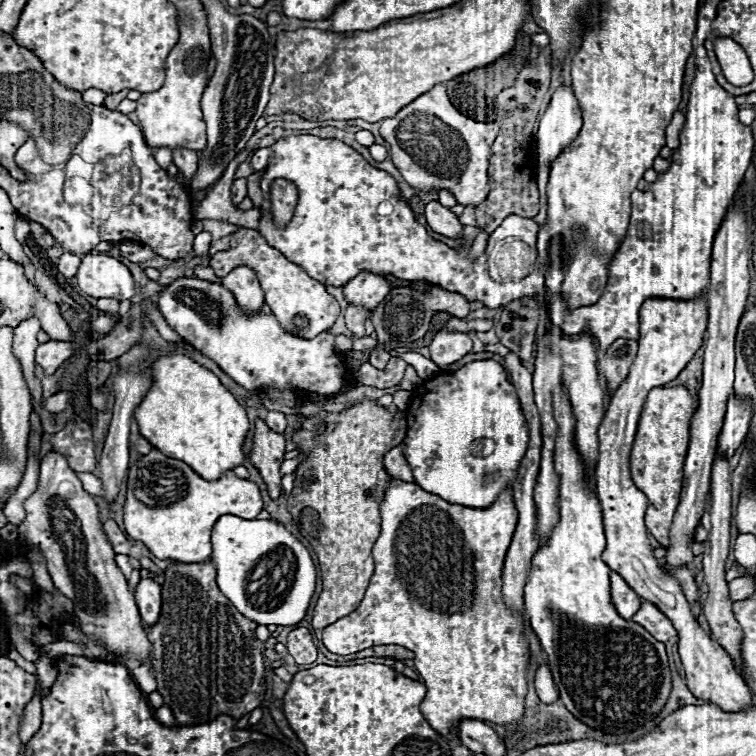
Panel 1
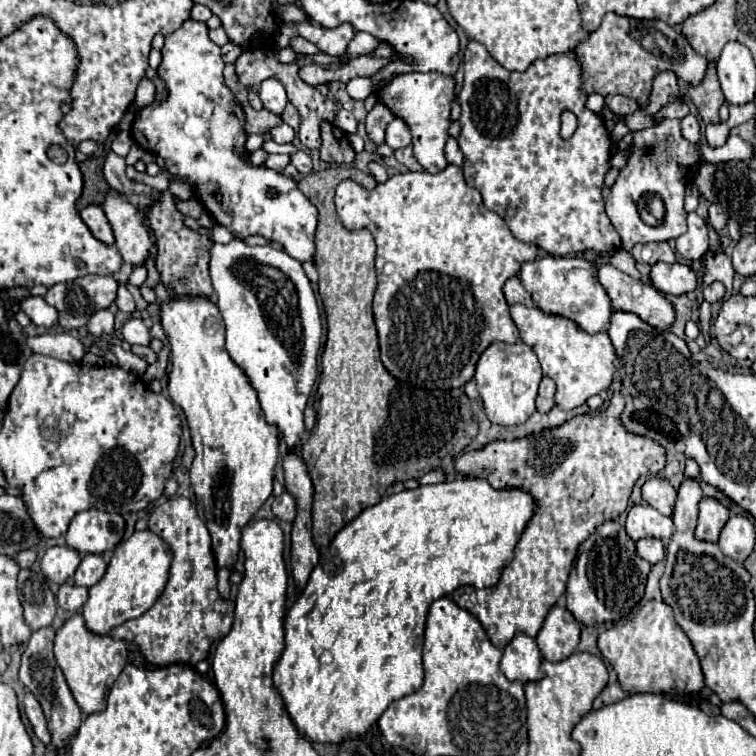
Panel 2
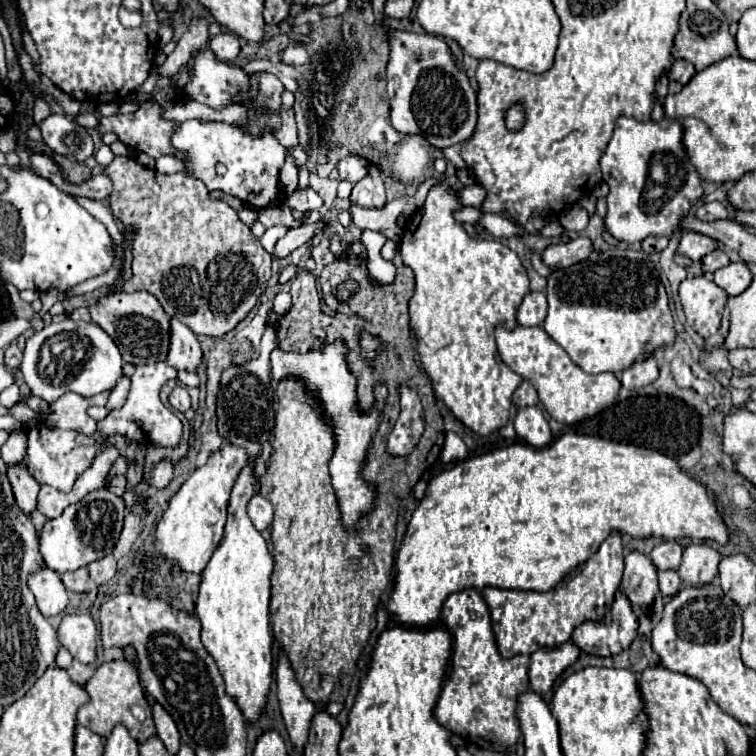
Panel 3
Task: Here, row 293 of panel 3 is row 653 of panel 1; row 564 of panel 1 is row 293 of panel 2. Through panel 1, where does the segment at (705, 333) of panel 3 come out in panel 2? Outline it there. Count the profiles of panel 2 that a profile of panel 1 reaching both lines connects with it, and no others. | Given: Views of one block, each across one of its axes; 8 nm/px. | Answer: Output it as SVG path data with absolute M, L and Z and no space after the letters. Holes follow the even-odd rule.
M612 264L602 266L598 270L598 276L600 284L606 288L612 300L612 310L634 312L644 322L660 330L668 330L674 324L674 306L656 288L620 272Z

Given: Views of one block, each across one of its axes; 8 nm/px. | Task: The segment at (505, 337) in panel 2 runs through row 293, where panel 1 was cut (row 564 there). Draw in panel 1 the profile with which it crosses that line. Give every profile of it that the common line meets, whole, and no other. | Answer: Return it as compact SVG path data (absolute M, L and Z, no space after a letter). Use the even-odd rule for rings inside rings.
M394 478L386 488L380 514L382 530L372 548L376 570L366 596L352 614L324 628L324 646L342 656L380 644L400 644L412 650L416 654L416 670L426 686L420 712L434 730L450 740L458 742L456 722L464 718L498 724L518 722L524 714L528 638L524 634L524 618L514 614L502 596L502 566L518 522L510 486L502 490L492 506L466 508L428 494L414 482Z

